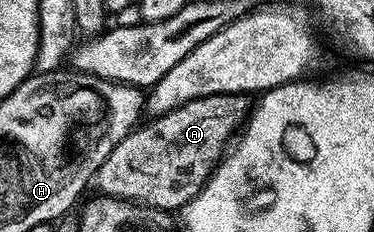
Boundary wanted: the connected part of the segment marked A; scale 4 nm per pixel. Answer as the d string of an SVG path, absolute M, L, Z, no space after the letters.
M217 93L211 97L192 99L162 114L161 117L147 120L147 125L139 124L131 129L124 139L120 139L120 143L112 147L108 159L100 163L98 174L93 179L93 184L98 185L97 192L104 197L115 197L120 201L136 201L153 209L181 210L182 206L187 205L202 190L207 179L214 174L214 168L227 152L228 142L243 128L251 108L252 101L249 96L241 93Z

